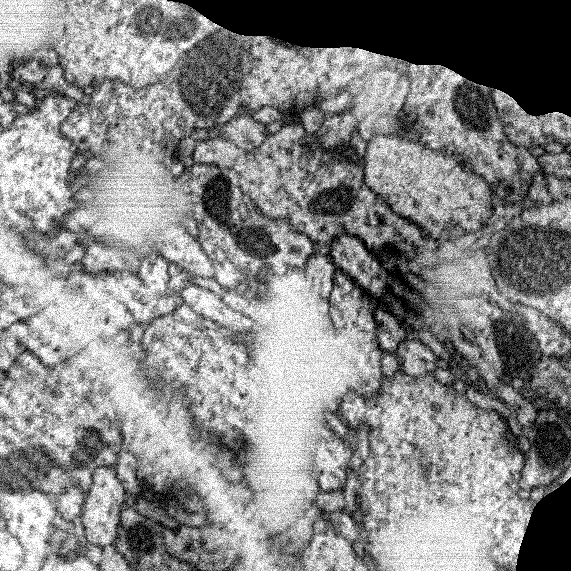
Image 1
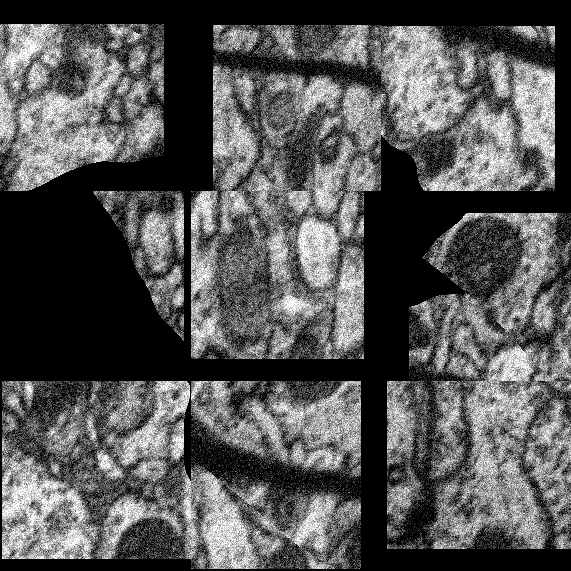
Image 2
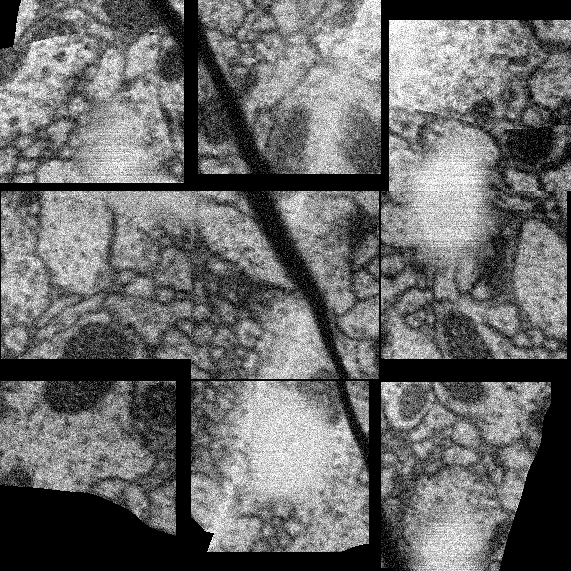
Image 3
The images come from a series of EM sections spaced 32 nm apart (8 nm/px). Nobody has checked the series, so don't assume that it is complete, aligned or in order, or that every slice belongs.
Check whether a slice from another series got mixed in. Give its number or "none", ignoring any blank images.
2

